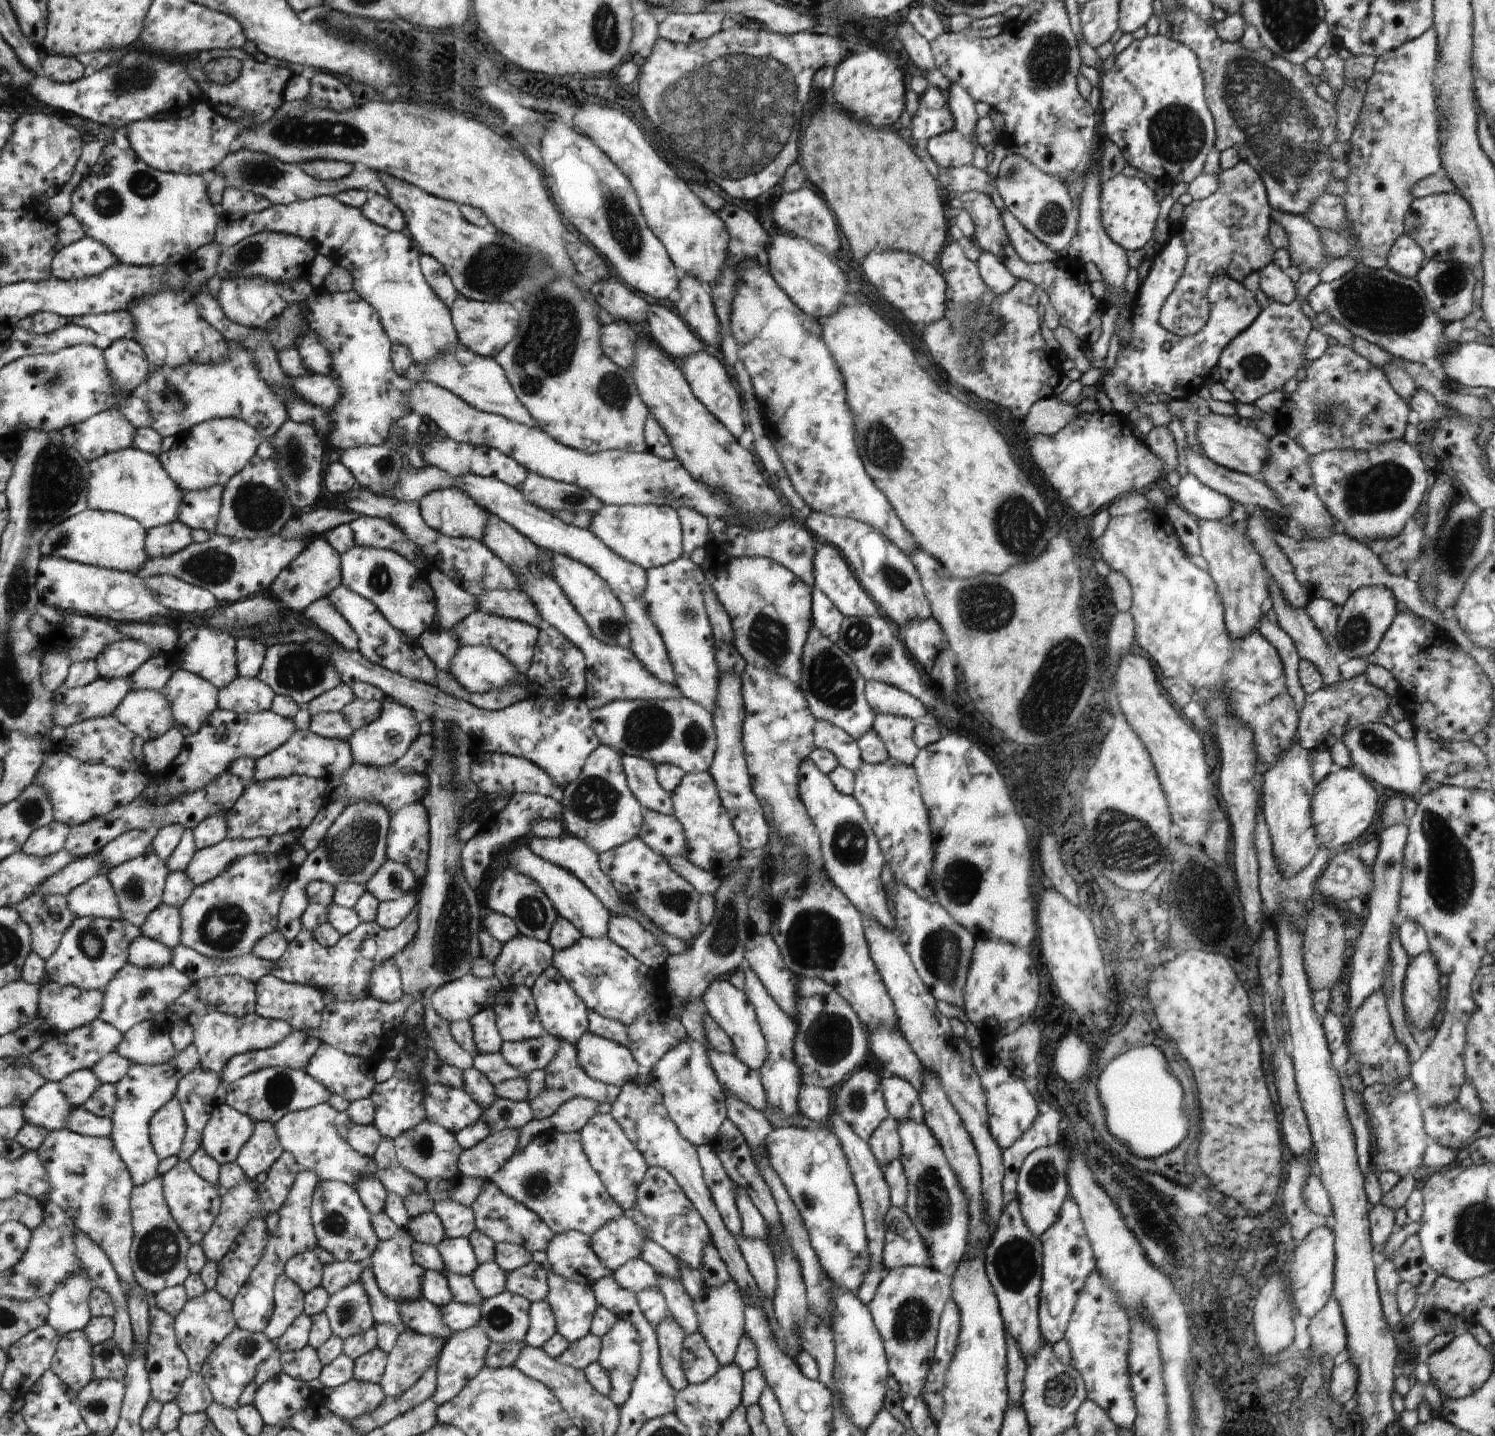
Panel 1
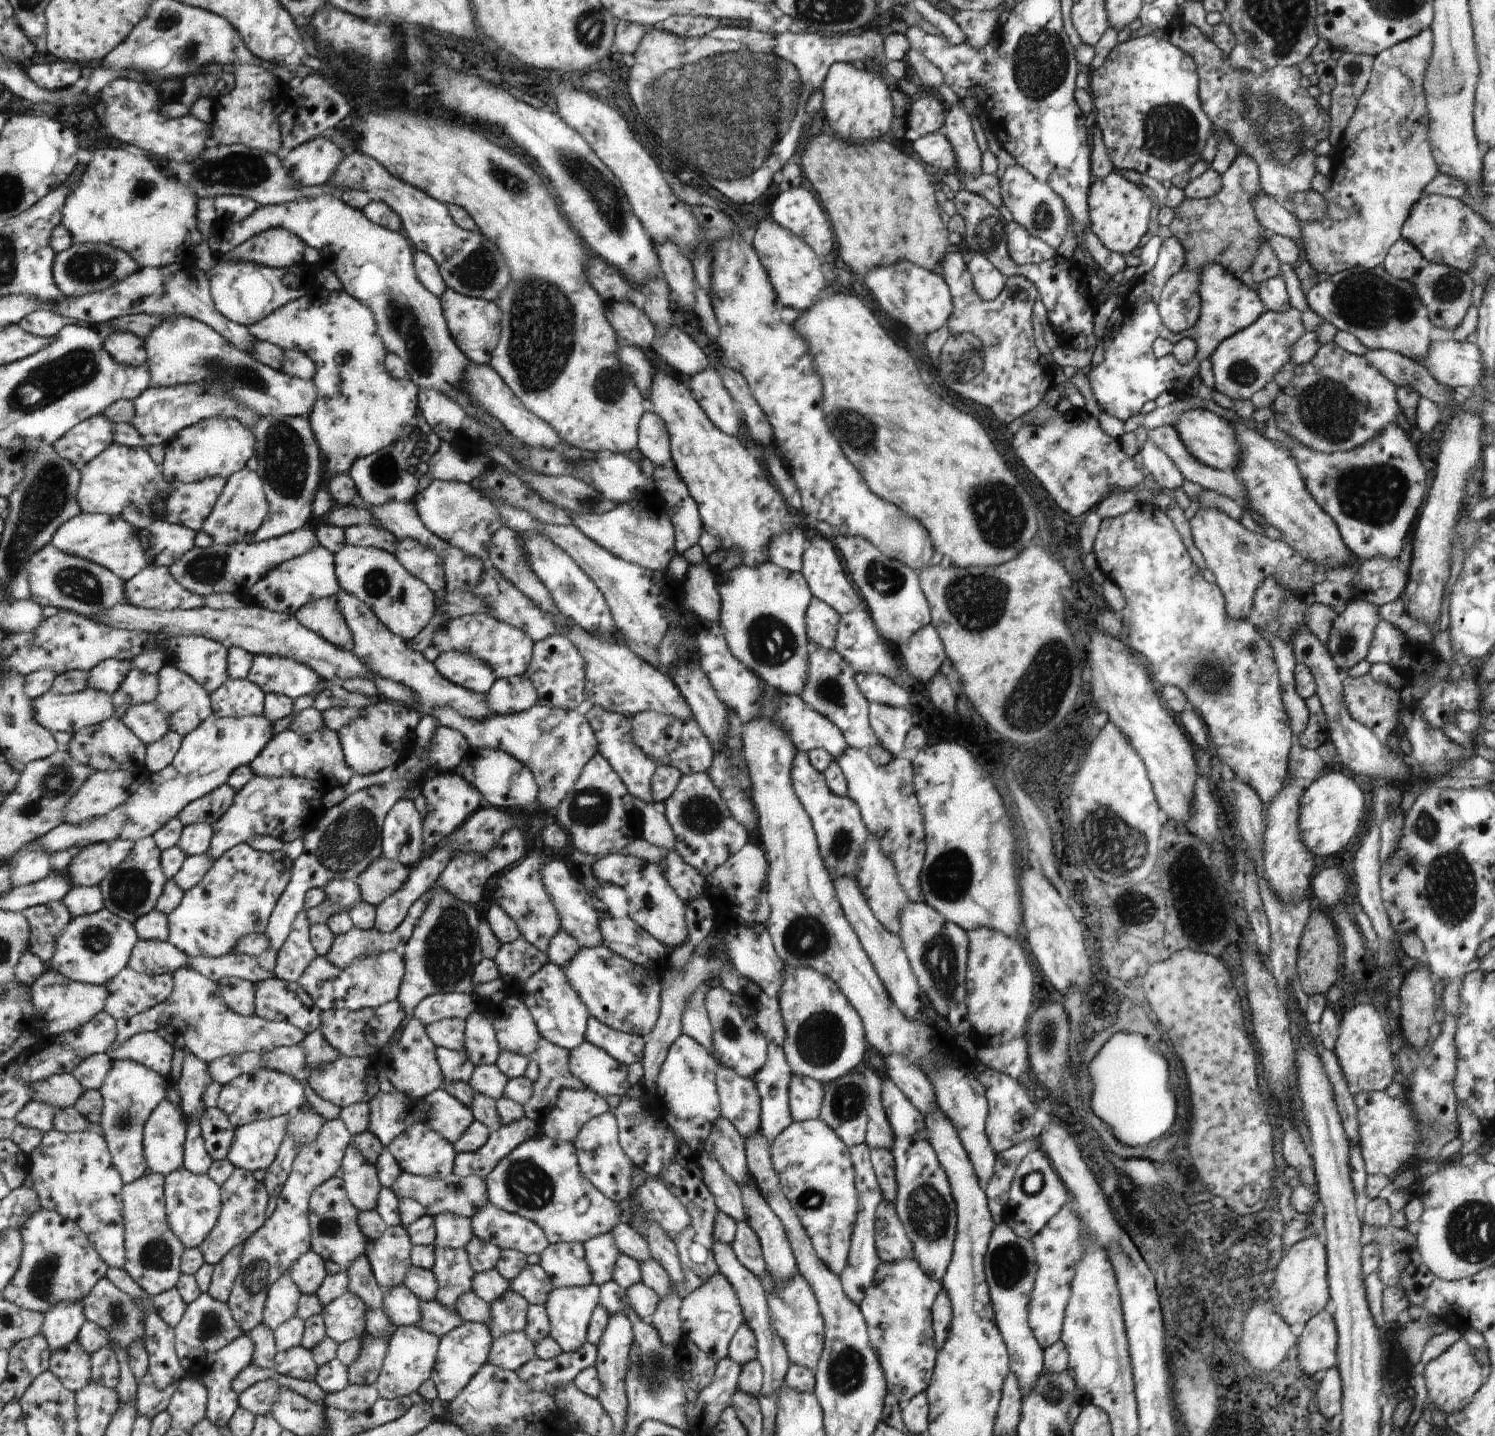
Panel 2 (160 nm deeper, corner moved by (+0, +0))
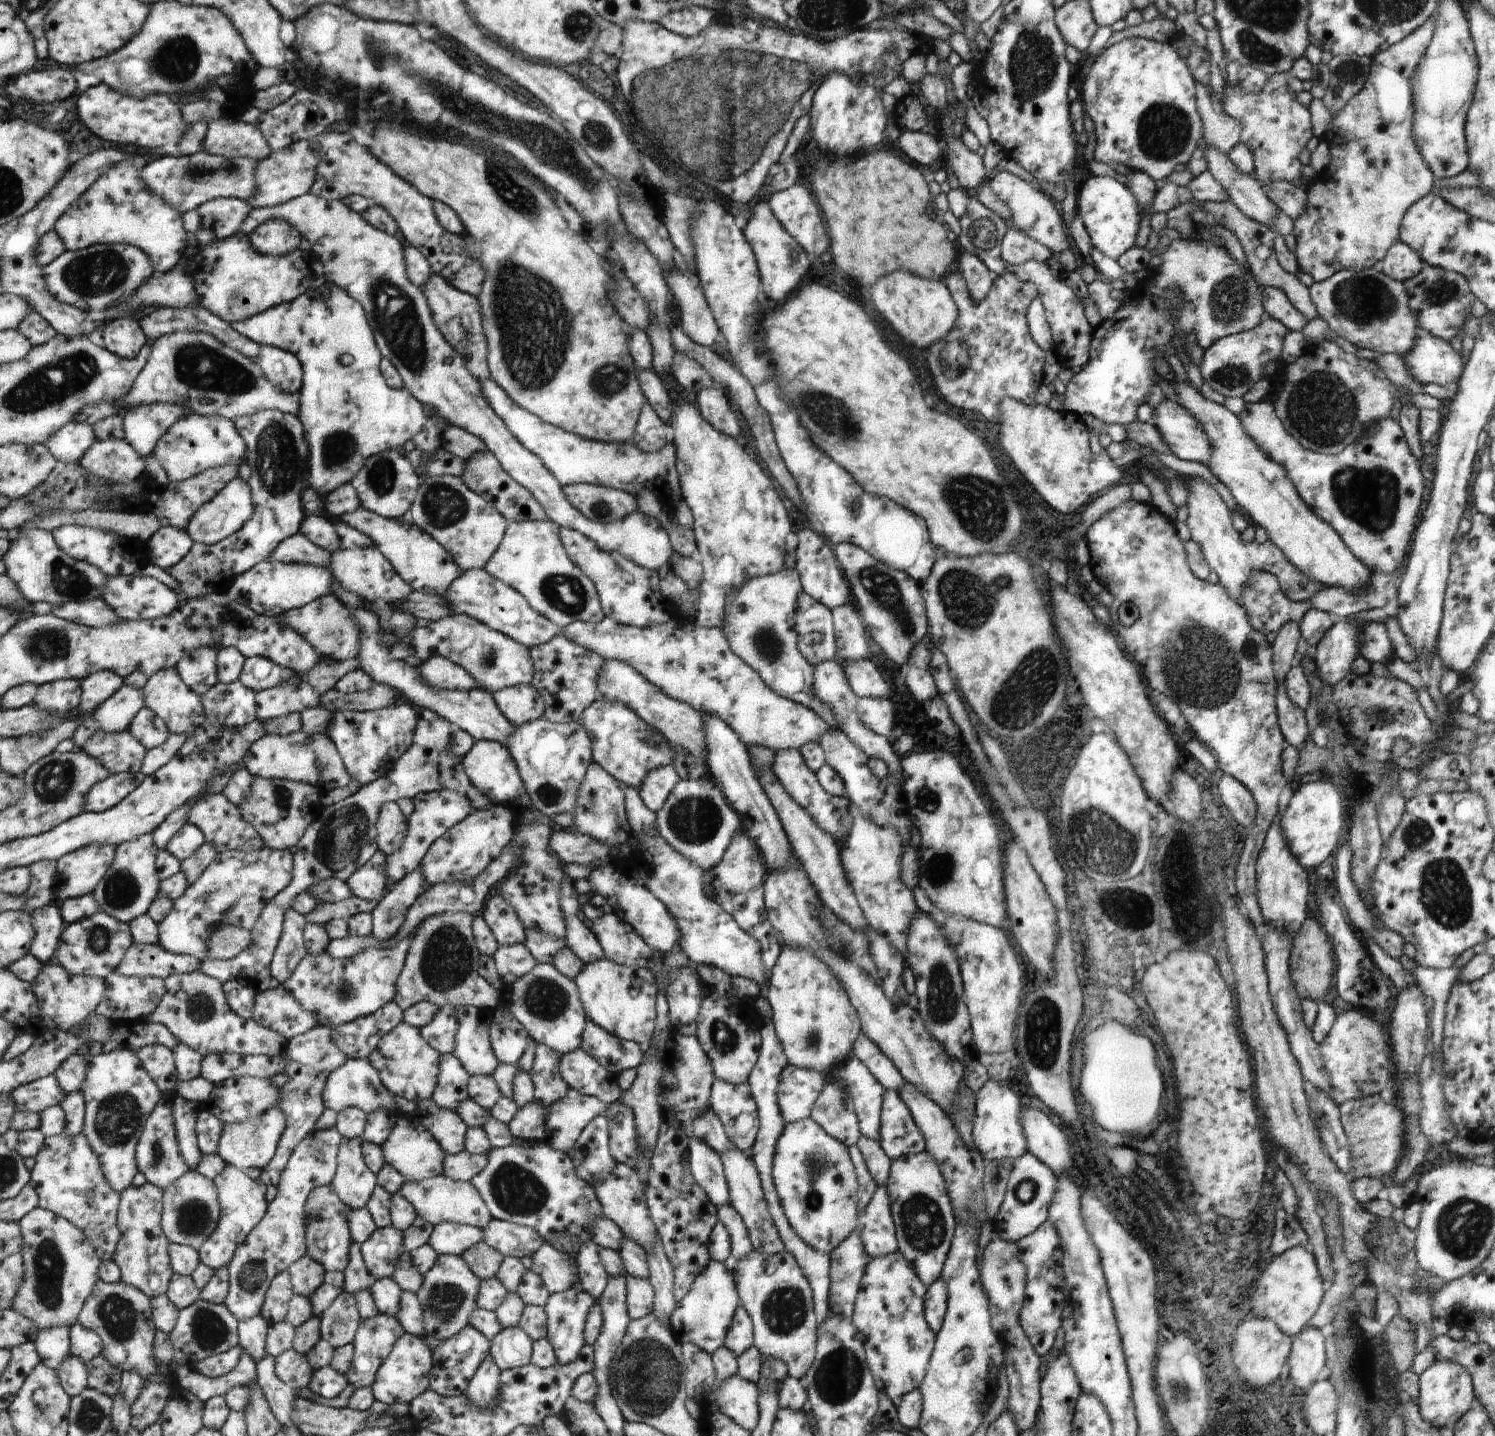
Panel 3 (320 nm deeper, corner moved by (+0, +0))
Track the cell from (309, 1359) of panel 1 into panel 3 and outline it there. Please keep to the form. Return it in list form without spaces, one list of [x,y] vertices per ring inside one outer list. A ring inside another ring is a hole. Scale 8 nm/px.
[[[293,1348],[279,1354],[275,1358],[275,1375],[296,1392],[298,1388],[309,1386],[313,1368],[305,1354],[296,1352]]]

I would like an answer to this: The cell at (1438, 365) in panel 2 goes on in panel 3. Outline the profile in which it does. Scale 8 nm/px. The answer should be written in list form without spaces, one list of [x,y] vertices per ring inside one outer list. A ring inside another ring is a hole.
[[[1424,333],[1415,338],[1414,346],[1407,352],[1406,357],[1402,358],[1407,364],[1409,373],[1420,384],[1428,386],[1430,382],[1434,382],[1446,387],[1451,382],[1457,383],[1460,378],[1464,368],[1462,357],[1462,354],[1460,355],[1452,349],[1449,342],[1432,336],[1430,333]]]

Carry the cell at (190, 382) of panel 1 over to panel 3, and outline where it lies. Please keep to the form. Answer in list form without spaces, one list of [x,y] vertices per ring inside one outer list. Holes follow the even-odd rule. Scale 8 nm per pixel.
[[[177,404],[142,405],[125,412],[124,440],[129,441],[141,457],[152,454],[157,440],[168,432],[170,426],[188,414],[187,407]]]

